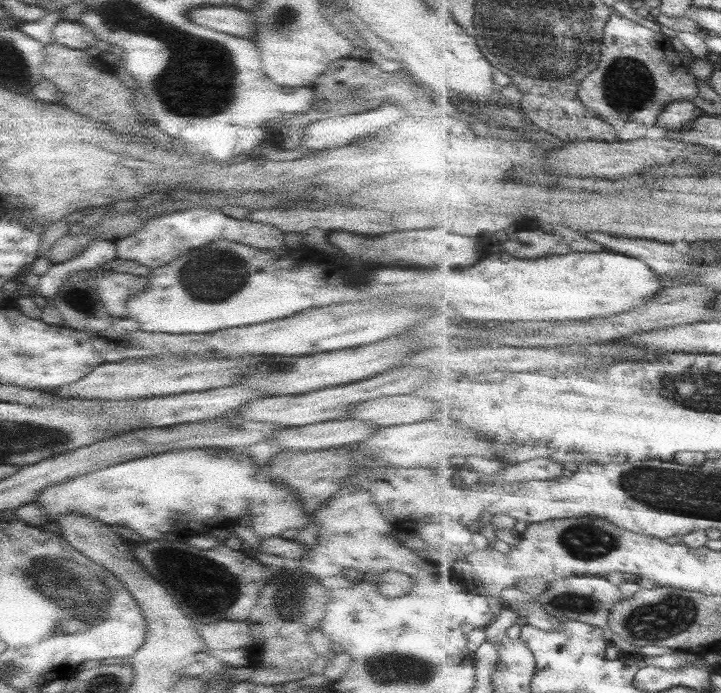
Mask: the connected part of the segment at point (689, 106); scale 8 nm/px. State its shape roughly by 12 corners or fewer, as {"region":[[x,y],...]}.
{"region":[[695,101],[671,102],[657,125],[680,133],[705,116]]}

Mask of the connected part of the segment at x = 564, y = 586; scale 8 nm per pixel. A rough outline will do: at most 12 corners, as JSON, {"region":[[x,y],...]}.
{"region":[[588,575],[533,598],[553,616],[609,627],[620,585]]}

